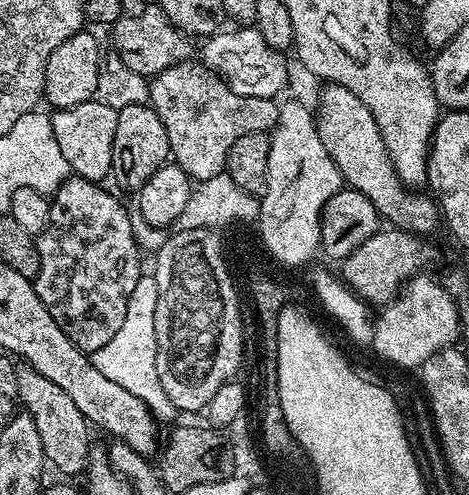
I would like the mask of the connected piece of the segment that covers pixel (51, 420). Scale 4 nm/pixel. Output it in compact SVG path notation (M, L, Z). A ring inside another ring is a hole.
M21 366L18 370L18 393L23 410L34 417L34 425L38 429L38 437L42 437L44 458L61 471L61 476L72 477L85 470L89 461L90 446L88 447L88 431L90 424L84 414L70 401L63 389L58 389L54 381L35 371L33 367Z

